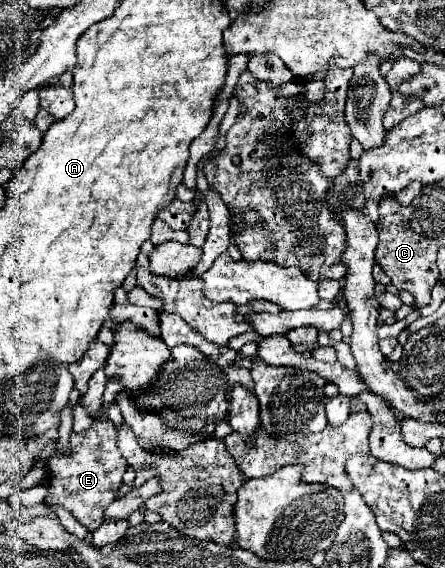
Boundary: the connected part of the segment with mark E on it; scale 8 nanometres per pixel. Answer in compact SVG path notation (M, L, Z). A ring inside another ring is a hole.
M102 412L92 416L92 426L80 434L70 434L68 452L52 452L48 458L48 478L50 494L48 502L66 508L80 524L90 532L98 530L102 524L102 512L116 498L116 492L122 484L122 474L128 468L126 458L118 452L118 432L116 426Z

